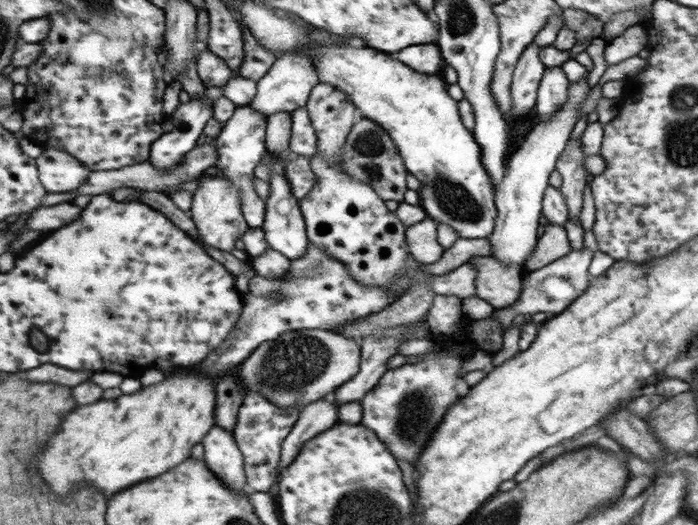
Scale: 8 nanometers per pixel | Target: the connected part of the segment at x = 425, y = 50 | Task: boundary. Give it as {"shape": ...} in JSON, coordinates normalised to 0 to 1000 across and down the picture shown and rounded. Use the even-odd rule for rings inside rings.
{"shape":[[[622,82],[592,84],[574,97],[557,101],[560,109],[586,124],[597,137],[610,137],[613,143],[629,141],[639,124],[630,90]]]}

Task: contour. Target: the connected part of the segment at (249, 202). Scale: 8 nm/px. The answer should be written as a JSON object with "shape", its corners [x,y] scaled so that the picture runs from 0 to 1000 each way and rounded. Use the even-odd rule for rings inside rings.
{"shape":[[[357,200],[340,202],[335,217],[318,238],[317,253],[309,263],[312,270],[312,320],[319,339],[334,345],[345,360],[345,385],[350,400],[350,415],[357,421],[358,434],[375,434],[380,427],[380,410],[384,390],[380,379],[364,360],[364,320],[372,310],[375,299],[384,291],[381,274],[384,251],[384,229],[375,221],[375,213],[358,206]]]}

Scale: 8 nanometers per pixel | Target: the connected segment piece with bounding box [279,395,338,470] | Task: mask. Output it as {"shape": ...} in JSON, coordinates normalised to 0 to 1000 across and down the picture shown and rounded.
{"shape":[[[476,752],[430,777],[430,798],[403,853],[403,895],[421,880],[421,872],[434,857],[434,848],[453,834],[453,827],[480,813],[483,789],[484,770]]]}

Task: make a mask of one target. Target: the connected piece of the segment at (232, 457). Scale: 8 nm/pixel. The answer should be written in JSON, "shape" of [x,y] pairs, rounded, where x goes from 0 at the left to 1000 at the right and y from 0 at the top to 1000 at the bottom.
{"shape":[[[307,815],[301,830],[292,838],[295,853],[295,880],[321,916],[324,926],[357,945],[360,935],[354,928],[354,912],[350,903],[347,861],[341,855],[334,827],[318,815]]]}

